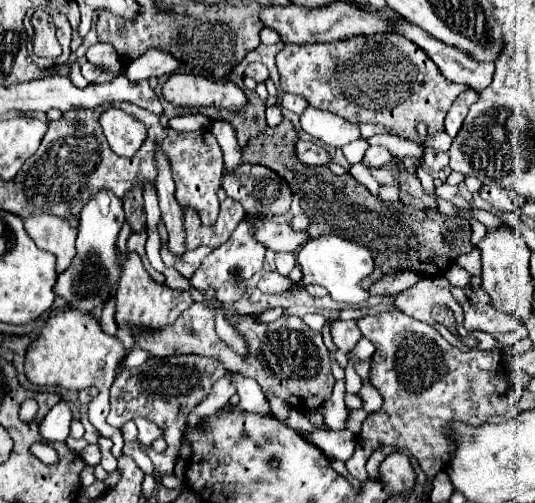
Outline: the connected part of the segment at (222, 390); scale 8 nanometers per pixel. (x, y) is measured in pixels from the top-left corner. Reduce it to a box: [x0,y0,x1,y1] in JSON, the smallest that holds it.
[188,378,236,426]

